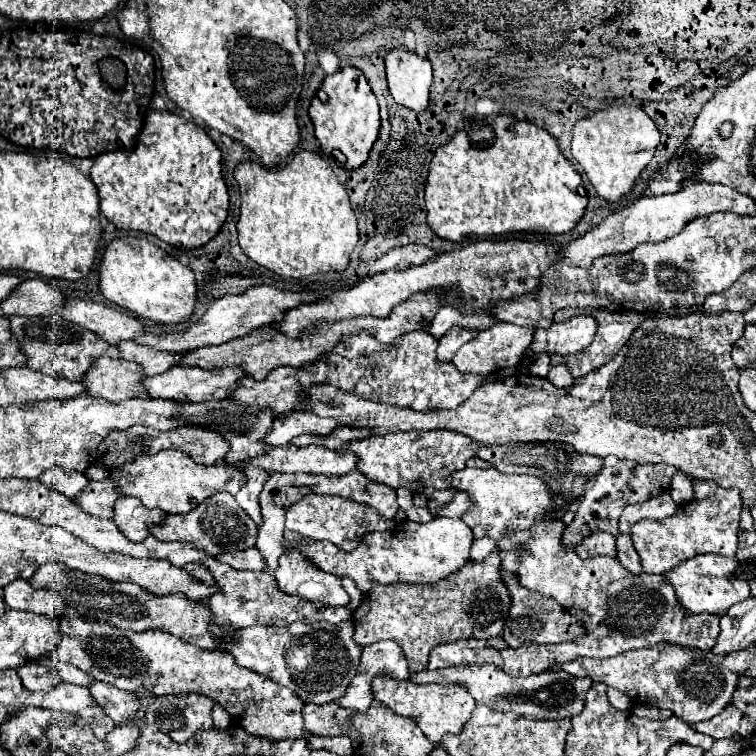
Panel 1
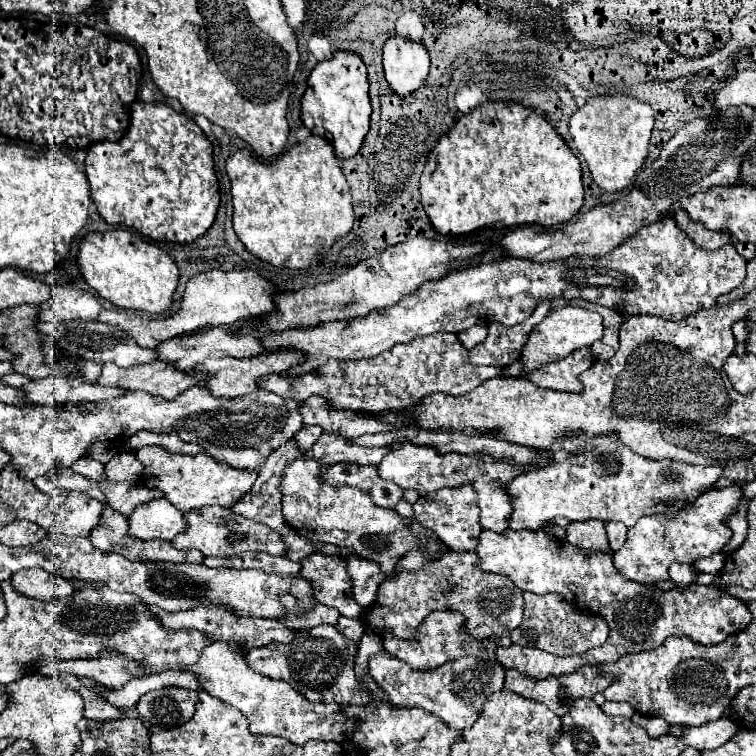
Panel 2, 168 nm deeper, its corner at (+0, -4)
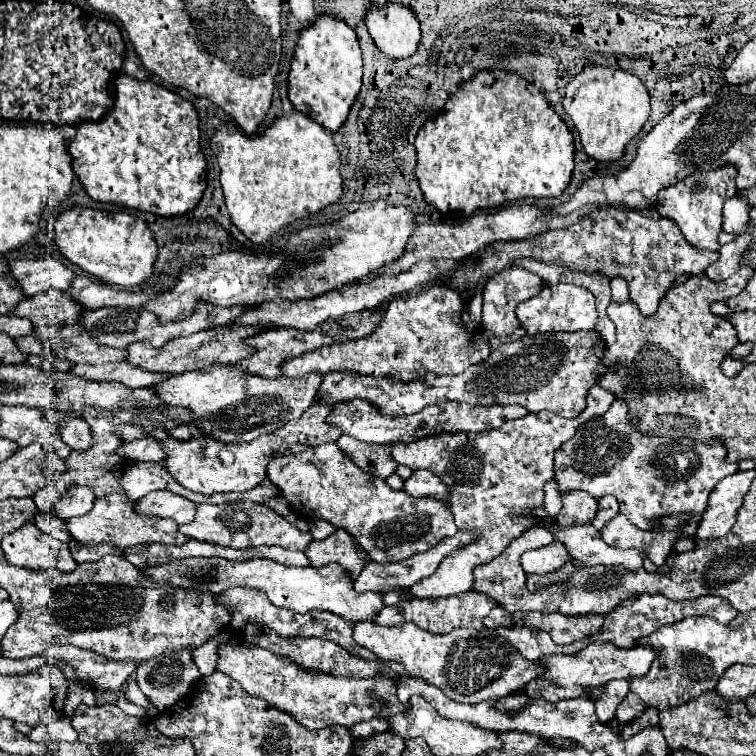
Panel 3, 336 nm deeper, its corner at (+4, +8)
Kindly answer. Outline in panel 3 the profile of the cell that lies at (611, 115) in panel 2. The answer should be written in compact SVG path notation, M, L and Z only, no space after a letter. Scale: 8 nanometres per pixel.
M588 66L576 74L566 86L562 104L580 134L584 152L598 162L620 160L626 144L642 130L650 116L650 96L644 84L624 70L606 66Z

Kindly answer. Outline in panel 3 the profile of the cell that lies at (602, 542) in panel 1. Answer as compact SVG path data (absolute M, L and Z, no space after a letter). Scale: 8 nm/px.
M576 490L576 492L562 494L562 502L564 502L564 508L562 508L562 512L556 516L558 526L592 524L592 520L596 518L598 502L596 502L596 498L588 496L586 492Z

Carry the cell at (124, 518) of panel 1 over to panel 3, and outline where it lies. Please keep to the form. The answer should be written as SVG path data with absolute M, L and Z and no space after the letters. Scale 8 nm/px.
M156 490L142 500L134 502L134 510L140 516L156 516L156 518L172 518L178 524L188 524L194 520L196 504L186 500L184 496L172 494L168 490Z

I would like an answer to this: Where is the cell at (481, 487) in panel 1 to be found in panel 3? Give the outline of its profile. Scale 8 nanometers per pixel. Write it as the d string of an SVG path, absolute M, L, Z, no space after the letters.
M614 400L608 412L580 426L576 434L556 450L554 460L554 482L560 494L572 490L584 490L594 498L610 494L618 501L619 512L640 528L650 528L650 518L688 512L690 524L684 528L686 538L696 534L712 488L736 472L736 464L726 462L726 448L720 442L696 444L684 438L648 438L640 434L622 400Z

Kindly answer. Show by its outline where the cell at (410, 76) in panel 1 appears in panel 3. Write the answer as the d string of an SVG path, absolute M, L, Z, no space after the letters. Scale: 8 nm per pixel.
M388 2L382 10L366 12L366 26L378 50L392 58L404 60L416 54L420 42L420 22L406 6Z

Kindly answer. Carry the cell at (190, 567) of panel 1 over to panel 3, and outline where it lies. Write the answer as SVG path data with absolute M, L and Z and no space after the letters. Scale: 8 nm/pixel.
M108 494L94 500L94 508L80 518L72 518L66 522L68 532L82 544L100 544L100 542L112 542L120 548L132 548L132 546L144 546L144 544L170 544L170 546L182 546L190 538L178 532L178 524L174 520L152 520L148 516L136 516L132 502L124 494Z

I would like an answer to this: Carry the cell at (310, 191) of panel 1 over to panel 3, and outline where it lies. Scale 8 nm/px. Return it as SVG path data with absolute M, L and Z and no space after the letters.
M294 112L292 116L280 116L274 120L270 128L260 134L248 136L234 122L224 122L220 130L212 136L210 142L212 152L218 158L220 166L220 184L224 190L228 214L232 224L254 244L262 244L270 240L280 228L296 222L304 216L310 216L328 204L334 204L344 194L344 180L340 176L340 158L338 148L332 140L332 132L320 128L312 118L304 116L302 112Z

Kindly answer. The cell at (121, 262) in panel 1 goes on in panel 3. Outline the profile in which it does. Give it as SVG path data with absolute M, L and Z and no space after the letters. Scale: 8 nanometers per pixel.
M80 206L66 210L54 226L54 242L72 264L104 284L122 288L142 286L154 274L154 262L158 258L154 234L142 218L128 212L102 212Z

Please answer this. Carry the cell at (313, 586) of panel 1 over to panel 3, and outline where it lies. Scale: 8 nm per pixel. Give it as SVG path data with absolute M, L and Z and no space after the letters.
M336 530L336 534L320 542L312 540L308 548L304 550L304 554L310 560L310 566L322 566L322 564L332 564L332 562L340 564L350 574L352 580L360 576L364 562L368 560L368 554L358 550L352 542L352 536L342 530Z

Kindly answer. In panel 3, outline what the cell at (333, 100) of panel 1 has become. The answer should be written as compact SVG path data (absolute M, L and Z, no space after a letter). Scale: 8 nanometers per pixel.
M320 16L312 28L302 30L292 70L288 76L288 98L294 108L314 122L322 124L332 134L338 132L350 114L350 108L362 86L362 56L356 34L346 22Z

